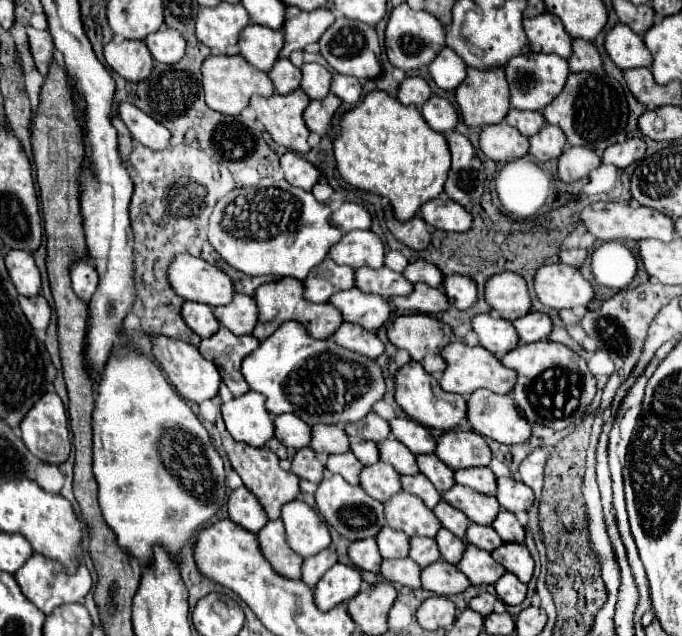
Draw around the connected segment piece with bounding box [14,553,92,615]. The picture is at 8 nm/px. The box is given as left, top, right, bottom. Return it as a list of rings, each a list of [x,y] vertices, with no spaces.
[[[34,553],[14,577],[16,577],[18,585],[22,587],[24,597],[28,601],[32,601],[44,615],[50,615],[56,607],[66,605],[66,603],[80,603],[92,587],[92,577],[90,577],[86,565],[80,565],[74,575],[68,575],[66,569],[56,565],[56,561],[50,561],[48,557],[42,557],[38,553]]]

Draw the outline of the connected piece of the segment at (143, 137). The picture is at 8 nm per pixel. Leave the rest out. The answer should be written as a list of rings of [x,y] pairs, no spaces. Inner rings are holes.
[[[120,103],[118,117],[126,123],[134,141],[138,141],[154,151],[166,149],[170,145],[170,131],[164,125],[160,125],[158,121],[154,121],[152,117],[148,117],[146,113],[142,113],[138,107],[134,107],[130,103]]]

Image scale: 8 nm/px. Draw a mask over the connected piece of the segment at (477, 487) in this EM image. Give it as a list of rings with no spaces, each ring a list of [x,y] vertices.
[[[488,467],[458,469],[458,471],[454,471],[454,481],[458,485],[470,487],[482,495],[494,495],[496,493],[496,477]]]

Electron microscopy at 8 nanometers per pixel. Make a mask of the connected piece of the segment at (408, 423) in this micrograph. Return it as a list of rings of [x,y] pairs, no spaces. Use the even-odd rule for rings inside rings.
[[[394,417],[390,421],[390,429],[392,435],[402,441],[414,455],[422,455],[422,453],[432,453],[436,439],[428,433],[428,429],[412,419],[398,419]]]

